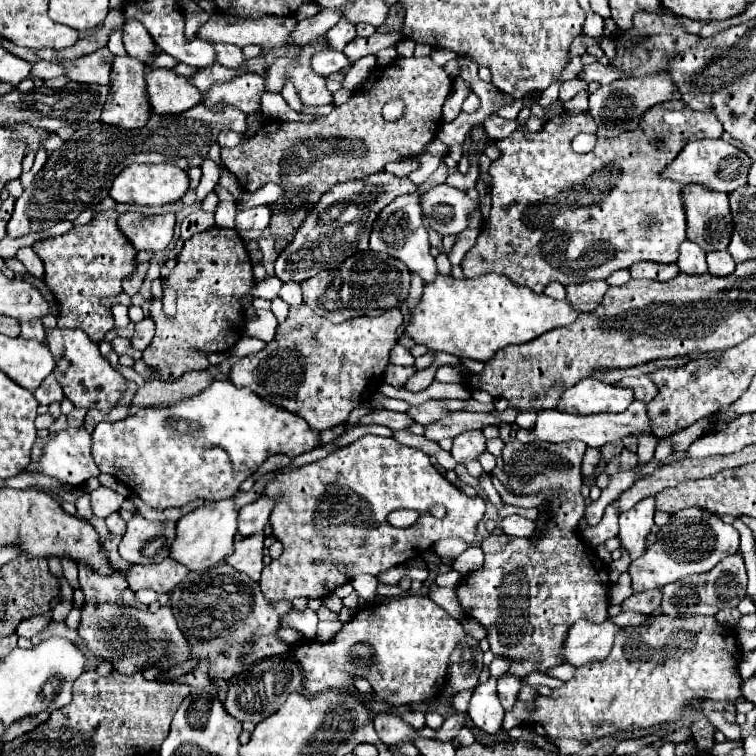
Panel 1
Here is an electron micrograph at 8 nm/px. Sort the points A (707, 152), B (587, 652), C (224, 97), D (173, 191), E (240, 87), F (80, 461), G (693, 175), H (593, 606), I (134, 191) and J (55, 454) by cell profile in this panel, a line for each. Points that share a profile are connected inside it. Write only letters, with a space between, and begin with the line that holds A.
A G
B
C E
D I
F J
H

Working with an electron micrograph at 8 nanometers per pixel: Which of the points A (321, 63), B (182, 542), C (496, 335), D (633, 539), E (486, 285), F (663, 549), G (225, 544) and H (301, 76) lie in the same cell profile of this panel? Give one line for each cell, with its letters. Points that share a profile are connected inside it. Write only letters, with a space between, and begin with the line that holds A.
A
B G
C E
D
F
H

